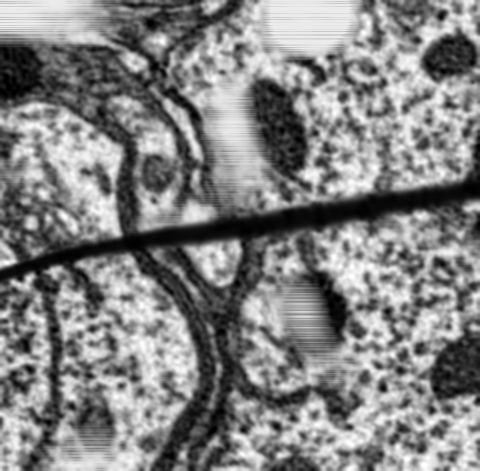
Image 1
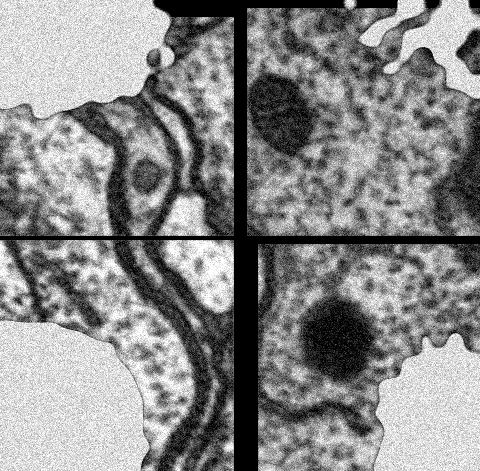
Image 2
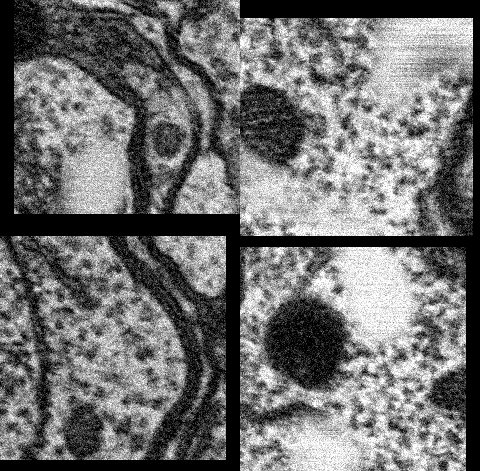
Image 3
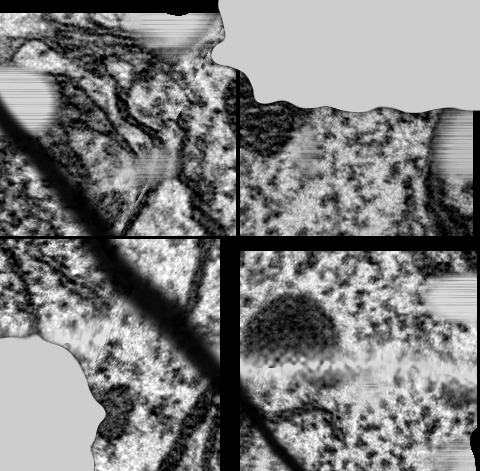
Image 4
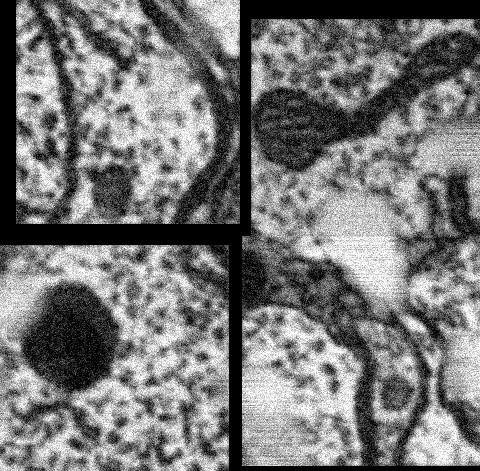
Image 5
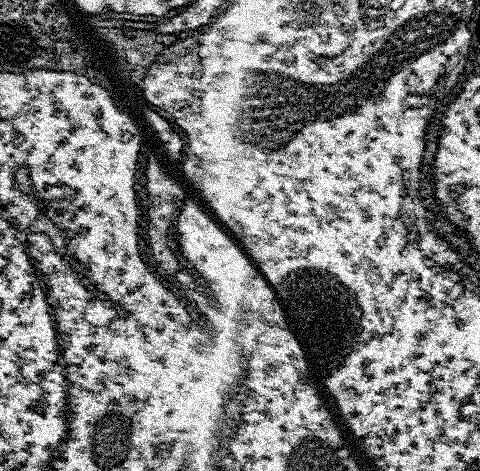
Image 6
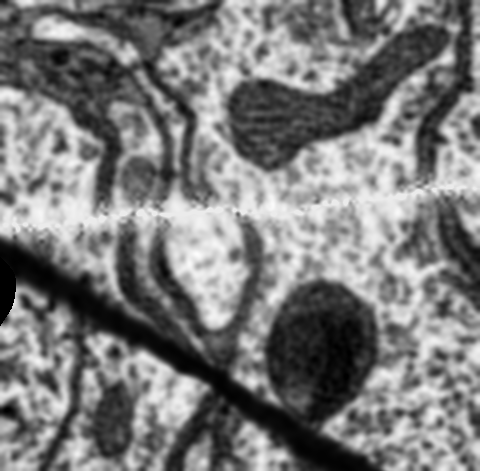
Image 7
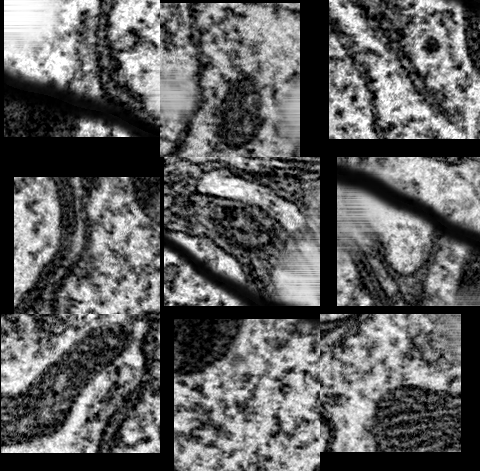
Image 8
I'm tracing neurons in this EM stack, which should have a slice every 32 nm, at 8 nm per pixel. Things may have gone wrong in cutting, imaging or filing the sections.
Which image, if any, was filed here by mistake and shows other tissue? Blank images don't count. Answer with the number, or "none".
none

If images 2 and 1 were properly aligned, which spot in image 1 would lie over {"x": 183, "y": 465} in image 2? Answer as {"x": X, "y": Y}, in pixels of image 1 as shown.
{"x": 188, "y": 452}

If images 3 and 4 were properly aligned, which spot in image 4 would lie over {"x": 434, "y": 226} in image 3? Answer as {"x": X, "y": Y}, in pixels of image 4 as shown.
{"x": 422, "y": 215}

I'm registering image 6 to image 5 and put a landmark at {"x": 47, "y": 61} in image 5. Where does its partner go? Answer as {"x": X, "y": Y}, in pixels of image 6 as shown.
{"x": 40, "y": 313}

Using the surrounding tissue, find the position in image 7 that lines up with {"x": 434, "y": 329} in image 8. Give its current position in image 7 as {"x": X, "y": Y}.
{"x": 287, "y": 27}

